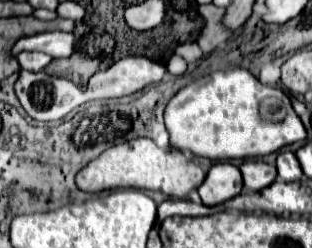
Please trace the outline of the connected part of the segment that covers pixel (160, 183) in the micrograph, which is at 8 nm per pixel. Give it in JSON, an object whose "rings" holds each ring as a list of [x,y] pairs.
{"rings":[[[135,138],[131,142],[111,146],[99,158],[91,160],[77,174],[77,186],[83,192],[101,192],[111,188],[141,188],[141,190],[159,190],[171,198],[187,198],[205,178],[205,172],[189,162],[179,150],[161,150],[149,138]]]}

